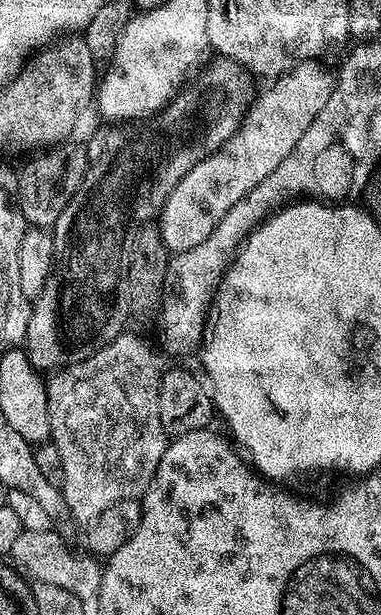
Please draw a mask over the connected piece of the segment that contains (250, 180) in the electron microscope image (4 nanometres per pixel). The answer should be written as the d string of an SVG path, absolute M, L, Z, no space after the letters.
M299 65L265 85L251 108L245 111L243 126L232 134L225 149L203 163L196 164L176 184L158 214L163 242L193 244L206 240L228 209L243 199L252 188L256 188L256 184L260 184L292 153L301 136L308 130L308 125L326 106L335 88L335 77L332 74L310 68Z

